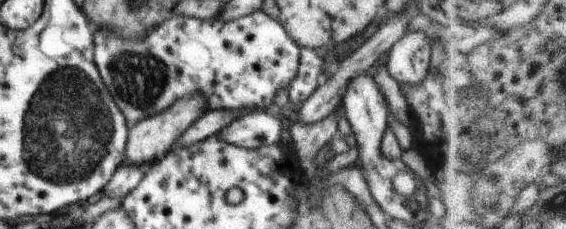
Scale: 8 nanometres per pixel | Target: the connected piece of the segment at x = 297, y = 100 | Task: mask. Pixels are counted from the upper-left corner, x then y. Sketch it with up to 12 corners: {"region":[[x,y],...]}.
{"region":[[300,47],[299,67],[288,86],[300,107],[318,88],[324,60]]}

